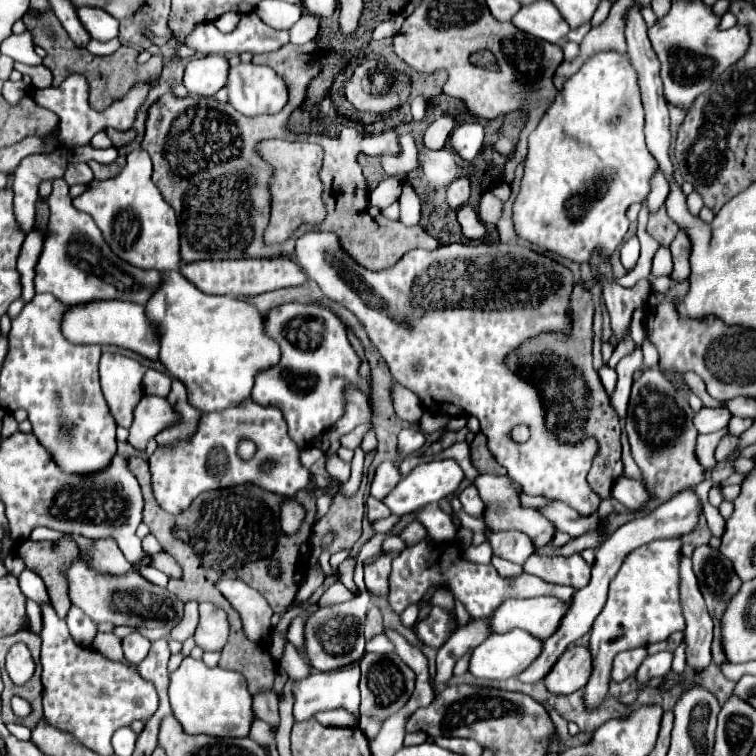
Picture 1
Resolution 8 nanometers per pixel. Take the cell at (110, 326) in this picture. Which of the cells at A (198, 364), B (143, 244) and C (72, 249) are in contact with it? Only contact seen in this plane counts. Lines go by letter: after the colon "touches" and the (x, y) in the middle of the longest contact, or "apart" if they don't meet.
A: touches (153, 330)
B: apart
C: touches (107, 298)

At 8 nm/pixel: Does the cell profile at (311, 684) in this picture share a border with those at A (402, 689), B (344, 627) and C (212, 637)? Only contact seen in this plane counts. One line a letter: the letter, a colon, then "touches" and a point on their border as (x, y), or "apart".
A: touches (359, 692)
B: touches (332, 669)
C: apart

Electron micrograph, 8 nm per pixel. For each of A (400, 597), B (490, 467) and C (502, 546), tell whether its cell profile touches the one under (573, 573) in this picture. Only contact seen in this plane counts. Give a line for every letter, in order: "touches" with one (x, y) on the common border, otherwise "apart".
A: touches (549, 582)
B: apart
C: touches (527, 557)

